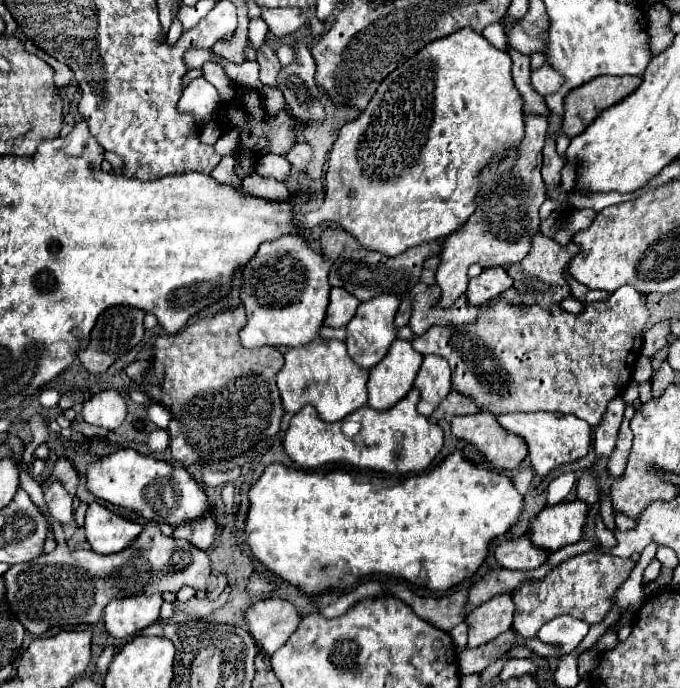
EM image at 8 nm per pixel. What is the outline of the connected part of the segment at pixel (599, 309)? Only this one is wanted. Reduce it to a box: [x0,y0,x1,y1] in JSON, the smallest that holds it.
[411,286,651,426]

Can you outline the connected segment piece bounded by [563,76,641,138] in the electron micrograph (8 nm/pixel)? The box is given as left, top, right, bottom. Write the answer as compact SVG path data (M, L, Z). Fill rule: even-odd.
M599 76L565 96L563 134L573 138L581 134L605 108L629 96L641 78L637 76Z

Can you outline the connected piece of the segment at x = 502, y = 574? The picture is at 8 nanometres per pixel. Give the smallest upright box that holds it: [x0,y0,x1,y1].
[467,562,553,612]

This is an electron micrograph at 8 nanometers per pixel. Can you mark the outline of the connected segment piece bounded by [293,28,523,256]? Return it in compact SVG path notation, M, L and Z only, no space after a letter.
M457 30L445 38L439 38L435 42L431 42L429 46L421 48L421 52L417 52L415 56L411 56L405 64L401 64L397 70L393 70L377 88L373 100L369 102L369 106L365 108L365 112L359 114L357 120L345 124L331 148L329 154L329 162L327 162L327 174L325 174L325 196L323 206L317 212L311 212L309 218L313 222L307 220L307 214L293 214L293 220L299 228L303 230L311 230L311 226L319 224L319 222L337 222L345 232L349 232L363 248L369 250L377 250L383 252L385 256L399 256L403 254L407 248L425 244L425 242L435 242L441 238L447 238L449 234L457 232L461 226L465 226L465 222L469 220L469 216L475 212L475 194L477 194L477 186L479 186L479 172L483 170L483 166L493 158L495 152L507 148L509 144L515 146L517 142L521 142L523 138L523 100L513 84L511 78L511 58L507 52L497 50L495 46L491 46L481 34L477 34L475 30Z

